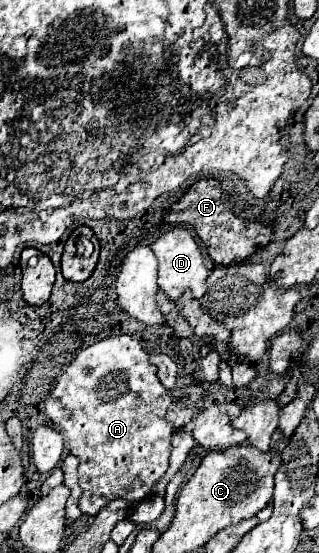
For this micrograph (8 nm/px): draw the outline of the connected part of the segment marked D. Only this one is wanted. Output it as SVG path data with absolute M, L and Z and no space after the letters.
M174 227L162 237L158 237L152 245L154 255L160 261L158 269L158 287L172 299L176 301L186 289L192 289L194 299L202 299L208 291L208 277L210 277L210 267L206 267L206 261L202 257L202 251L196 243L196 235L192 229L182 229Z

